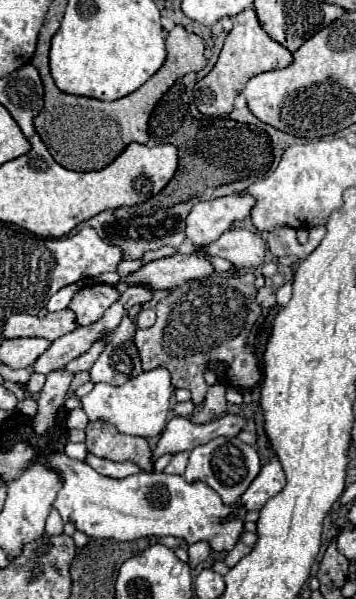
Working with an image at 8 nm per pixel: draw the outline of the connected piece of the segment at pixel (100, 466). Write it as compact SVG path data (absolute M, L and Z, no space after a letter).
M88 454L86 462L88 462L96 472L100 472L100 474L104 474L104 476L110 476L110 478L126 478L126 476L132 476L132 474L136 474L136 472L140 470L140 468L138 468L134 462L130 462L130 460L126 460L126 462L112 462L112 460L106 460L106 458L98 458L98 456L94 456L94 454Z

